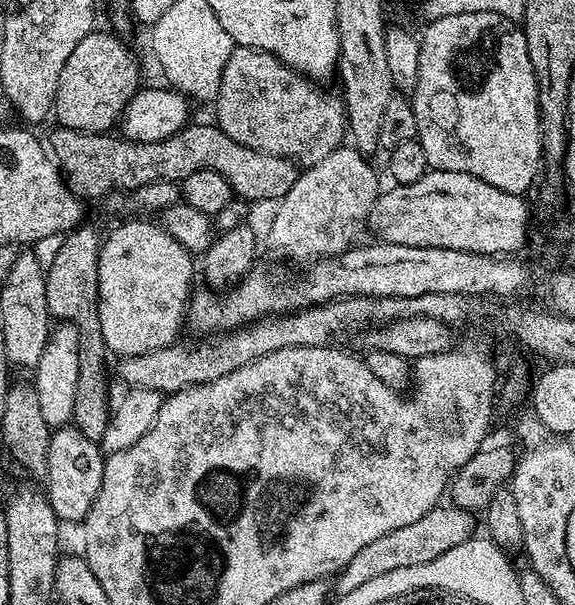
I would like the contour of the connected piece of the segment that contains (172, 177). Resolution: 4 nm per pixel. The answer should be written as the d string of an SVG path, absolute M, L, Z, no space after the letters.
M190 122L179 133L150 143L136 143L117 133L92 135L57 125L53 136L47 139L47 147L74 195L85 201L97 199L100 195L108 196L110 192L133 191L148 182L176 183L191 177L191 173L199 173L199 169L204 167L217 171L241 201L280 201L287 189L295 185L298 164L290 159L247 149L247 145L239 145L232 137L227 137L221 127L209 123Z

